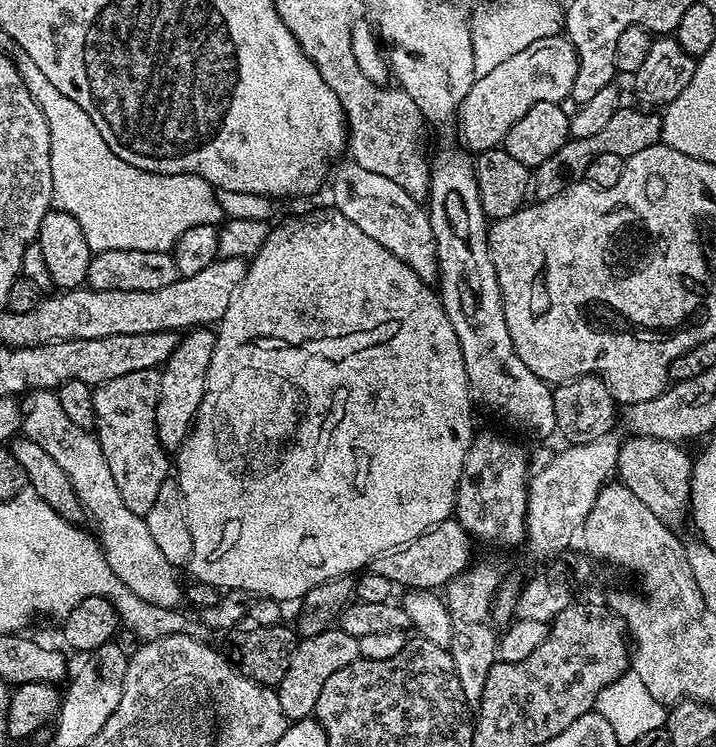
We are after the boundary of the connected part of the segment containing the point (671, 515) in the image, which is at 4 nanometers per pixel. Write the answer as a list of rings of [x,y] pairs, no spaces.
[[[628,436],[621,443],[616,463],[619,483],[626,485],[634,498],[638,498],[668,528],[679,529],[679,524],[690,516],[690,486],[692,485],[693,457],[683,452],[674,440],[650,438],[649,436]]]

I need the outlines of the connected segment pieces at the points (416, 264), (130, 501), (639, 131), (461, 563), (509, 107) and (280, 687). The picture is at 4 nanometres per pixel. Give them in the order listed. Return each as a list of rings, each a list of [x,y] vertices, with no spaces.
[[[344,163],[330,176],[331,203],[336,211],[346,214],[346,218],[350,218],[350,222],[354,222],[354,226],[358,226],[362,234],[374,238],[378,246],[386,246],[390,254],[406,262],[406,266],[410,266],[410,270],[414,270],[414,274],[418,274],[422,282],[435,285],[440,267],[427,207],[421,201],[410,198],[410,194],[406,194],[406,190],[402,190],[398,182],[390,182],[390,178],[382,178],[382,174],[373,174],[371,170],[362,170],[362,166],[357,164]]]
[[[155,368],[122,374],[122,378],[114,378],[93,391],[94,435],[100,441],[102,454],[106,454],[106,463],[110,466],[110,474],[114,474],[118,494],[122,494],[126,506],[130,506],[136,516],[148,515],[162,482],[170,478],[170,456],[158,442],[156,429],[159,393],[160,372]]]
[[[621,106],[614,114],[614,118],[606,122],[606,127],[591,138],[569,138],[562,146],[562,150],[554,154],[554,158],[546,158],[546,162],[539,164],[532,172],[531,195],[536,200],[554,198],[554,194],[566,190],[570,185],[581,183],[586,174],[586,166],[590,166],[590,162],[598,154],[618,154],[627,158],[646,150],[646,146],[661,143],[661,117],[657,113],[656,116],[652,113],[655,111],[645,110],[640,106],[635,107]]]
[[[449,518],[426,534],[414,538],[409,544],[378,554],[369,562],[367,571],[382,574],[382,578],[390,578],[392,585],[400,587],[401,584],[404,590],[440,590],[473,563],[472,547],[474,541],[468,531],[455,518]]]
[[[567,35],[538,38],[538,42],[530,42],[526,50],[518,50],[518,54],[494,66],[490,74],[476,77],[458,113],[459,143],[472,154],[503,145],[504,135],[510,126],[514,126],[514,122],[518,122],[530,106],[538,106],[538,102],[559,104],[571,97],[577,68],[576,48]]]
[[[339,626],[322,630],[322,634],[305,636],[299,641],[290,658],[290,667],[280,684],[275,685],[278,702],[282,706],[282,714],[291,722],[309,719],[318,706],[318,694],[322,694],[322,686],[342,666],[350,666],[350,662],[361,659],[358,638],[354,634],[346,634]]]

